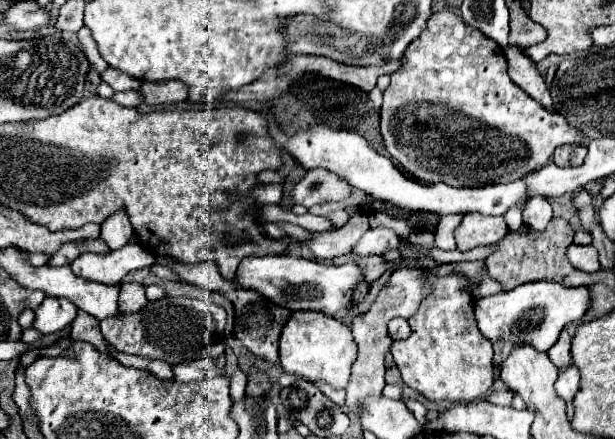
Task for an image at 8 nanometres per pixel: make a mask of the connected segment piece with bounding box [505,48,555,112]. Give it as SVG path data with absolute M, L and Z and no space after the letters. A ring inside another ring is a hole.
M507 48L505 54L507 54L507 60L509 60L509 78L527 96L541 102L547 110L555 112L555 106L553 106L551 96L549 96L549 88L547 88L545 80L541 78L541 74L537 72L537 68L533 66L533 62L529 62L529 58L525 58L519 48Z

